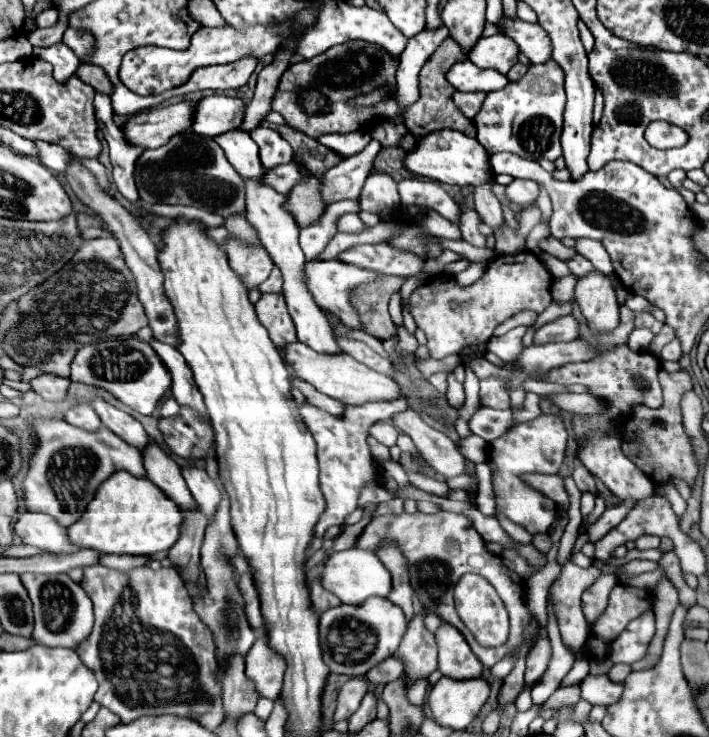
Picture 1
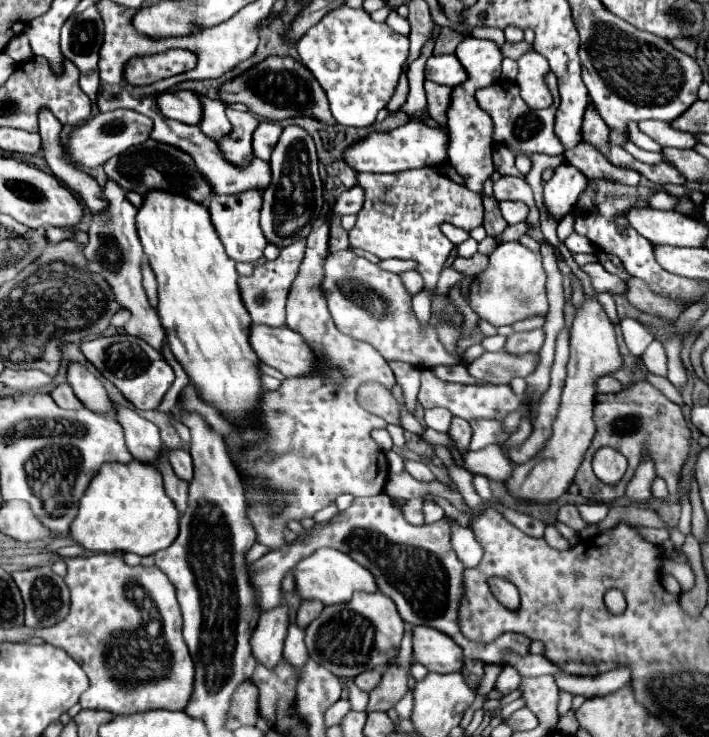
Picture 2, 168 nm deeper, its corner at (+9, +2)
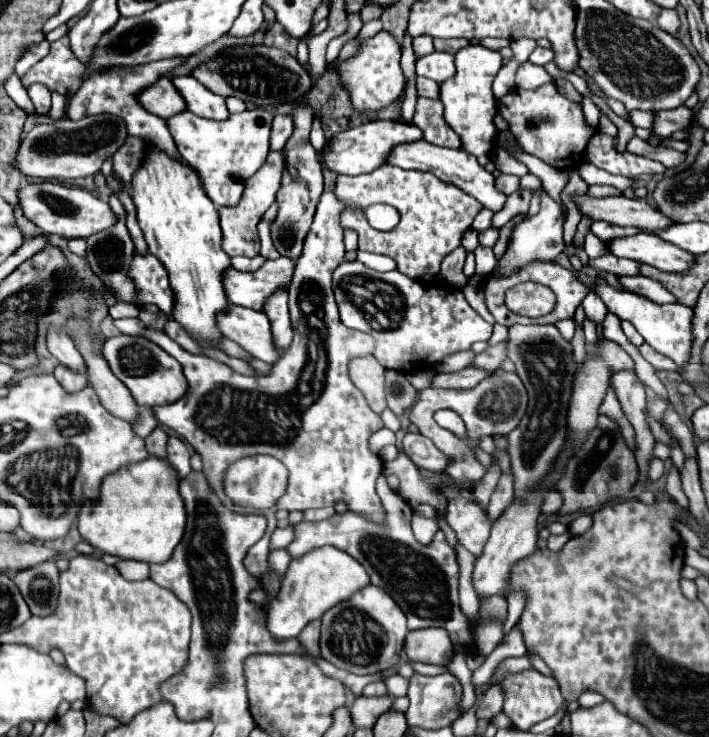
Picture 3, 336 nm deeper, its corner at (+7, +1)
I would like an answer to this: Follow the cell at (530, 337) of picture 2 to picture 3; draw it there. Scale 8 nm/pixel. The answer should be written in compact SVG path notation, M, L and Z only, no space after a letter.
M497 343L493 347L487 347L483 353L479 353L475 357L475 367L481 367L481 369L487 369L487 371L497 371L503 361L507 359L507 349L505 349L505 343Z

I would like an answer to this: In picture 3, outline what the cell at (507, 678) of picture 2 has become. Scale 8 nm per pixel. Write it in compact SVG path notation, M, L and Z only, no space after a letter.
M493 685L481 699L477 707L477 717L479 719L491 719L497 713L501 713L501 701L505 701L505 693L501 693L499 685Z

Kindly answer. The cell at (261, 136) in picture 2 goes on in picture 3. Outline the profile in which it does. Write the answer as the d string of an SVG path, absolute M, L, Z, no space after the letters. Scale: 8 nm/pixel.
M275 115L273 117L273 125L271 125L271 151L273 149L283 149L283 145L285 145L285 141L289 139L289 135L291 135L291 131L293 131L293 119L291 119L291 115Z

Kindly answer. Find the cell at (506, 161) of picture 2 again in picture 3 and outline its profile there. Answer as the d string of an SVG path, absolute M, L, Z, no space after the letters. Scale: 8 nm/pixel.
M521 189L507 197L504 207L495 213L493 217L493 225L499 229L503 225L507 225L513 217L517 217L519 213L527 213L529 211L529 203L533 197L533 189Z

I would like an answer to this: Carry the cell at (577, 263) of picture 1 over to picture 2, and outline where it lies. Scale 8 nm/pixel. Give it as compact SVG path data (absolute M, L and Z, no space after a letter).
M599 262L597 264L587 264L587 266L583 266L583 270L591 276L591 282L593 282L597 292L615 292L615 294L625 294L627 292L627 284L619 276L609 274Z

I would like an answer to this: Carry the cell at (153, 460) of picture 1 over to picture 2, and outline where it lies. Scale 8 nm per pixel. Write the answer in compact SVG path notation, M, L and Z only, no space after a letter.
M113 404L113 406L115 406L115 418L123 426L125 442L133 458L155 464L161 450L161 438L157 426L145 420L143 416L139 416L133 408L121 404Z

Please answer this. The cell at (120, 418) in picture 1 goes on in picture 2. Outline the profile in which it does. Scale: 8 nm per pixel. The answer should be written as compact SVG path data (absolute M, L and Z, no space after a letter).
M71 362L67 366L67 382L73 386L75 394L79 396L79 400L93 408L95 412L111 412L113 410L113 402L109 400L103 382L89 372L85 366Z

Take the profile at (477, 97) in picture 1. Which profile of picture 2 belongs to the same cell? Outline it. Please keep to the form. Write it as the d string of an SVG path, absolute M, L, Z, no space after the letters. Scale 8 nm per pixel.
M425 80L425 92L427 92L427 102L429 102L431 116L435 116L435 120L439 120L439 124L445 124L447 122L445 110L449 108L451 88Z

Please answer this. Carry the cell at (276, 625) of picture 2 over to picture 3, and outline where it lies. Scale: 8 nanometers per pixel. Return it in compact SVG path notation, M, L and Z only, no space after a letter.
M337 547L313 549L289 563L289 569L281 581L281 589L267 609L267 629L275 641L293 639L309 621L321 619L327 609L347 601L365 585L369 585L369 575L351 555L339 551Z

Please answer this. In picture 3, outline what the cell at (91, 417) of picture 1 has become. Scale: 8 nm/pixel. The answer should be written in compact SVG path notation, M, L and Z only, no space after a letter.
M59 365L59 367L55 369L55 379L59 381L59 385L61 385L67 393L77 393L77 391L81 391L81 389L87 385L87 379L85 379L83 375L73 373L73 371L69 371L69 369L63 367L63 365Z

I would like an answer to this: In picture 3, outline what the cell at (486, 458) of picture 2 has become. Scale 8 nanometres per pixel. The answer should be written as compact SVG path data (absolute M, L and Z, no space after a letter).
M407 433L403 439L403 451L417 467L433 473L445 473L445 469L451 465L451 459L421 433Z

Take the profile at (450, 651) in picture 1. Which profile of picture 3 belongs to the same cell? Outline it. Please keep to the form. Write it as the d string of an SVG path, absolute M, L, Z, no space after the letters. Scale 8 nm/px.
M419 629L409 631L405 639L407 657L429 665L449 665L455 651L445 629Z

